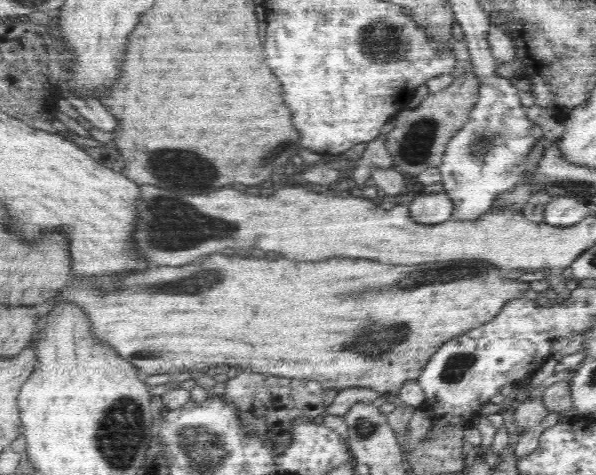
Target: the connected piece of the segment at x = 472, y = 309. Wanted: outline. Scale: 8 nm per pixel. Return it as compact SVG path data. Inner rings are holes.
M215 253L207 255L205 259L195 261L195 264L187 264L187 266L179 267L151 266L141 273L131 273L119 279L103 277L97 279L71 280L66 285L67 288L63 288L58 292L58 295L54 298L54 302L69 301L75 303L75 305L79 305L79 307L83 307L83 312L87 313L89 321L93 323L93 332L95 332L93 335L101 343L107 343L111 349L115 349L129 363L134 364L139 373L143 372L148 376L161 373L176 375L180 371L189 371L194 375L203 374L211 366L215 367L218 364L228 364L230 367L235 366L243 372L259 372L266 375L286 376L288 379L316 380L322 384L325 390L328 388L336 388L336 390L340 391L345 388L355 387L370 388L371 390L383 393L397 393L405 381L418 380L422 368L427 364L427 361L430 360L431 356L434 355L434 352L441 344L493 319L502 310L504 304L507 304L510 300L533 294L527 282L515 282L513 278L515 276L505 275L504 272L495 269L493 265L485 264L485 262L477 262L477 260L475 262L453 260L447 263L426 262L426 264L419 266L393 266L393 264L377 262L377 260L331 258L331 260L323 260L323 262L307 262L307 264L301 264L301 262L285 260L283 256L277 257L277 260L267 260L267 257L265 257L265 260L257 260L257 258L252 256L241 257L236 254L227 256L223 253Z

